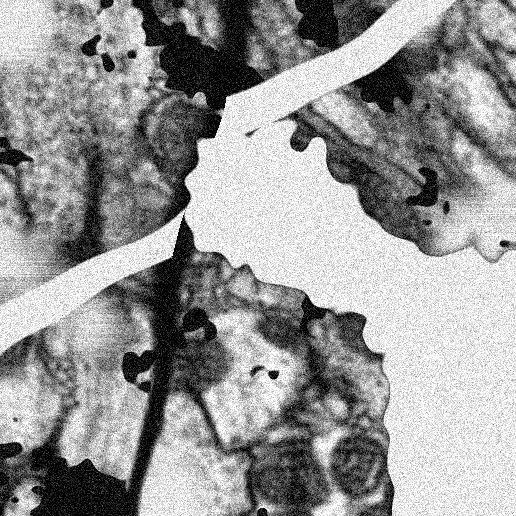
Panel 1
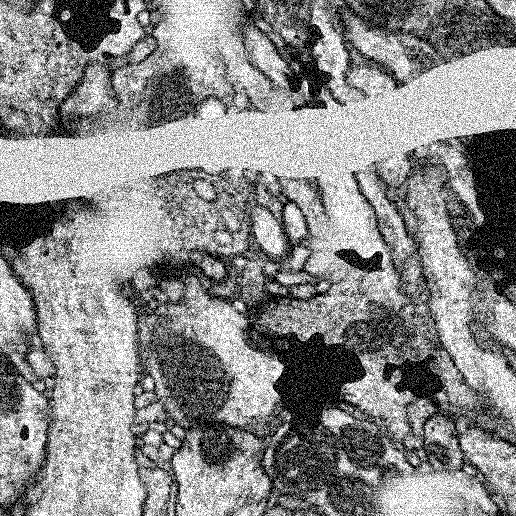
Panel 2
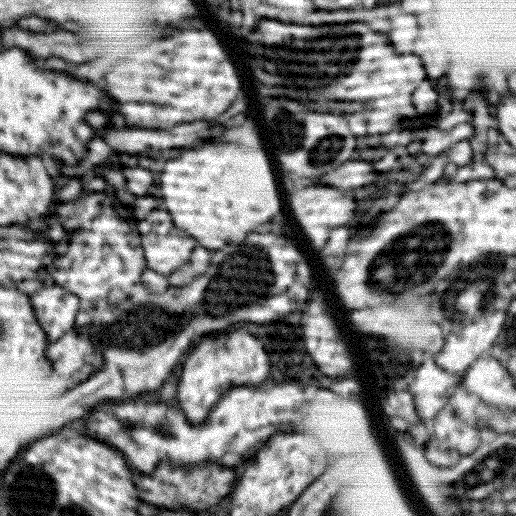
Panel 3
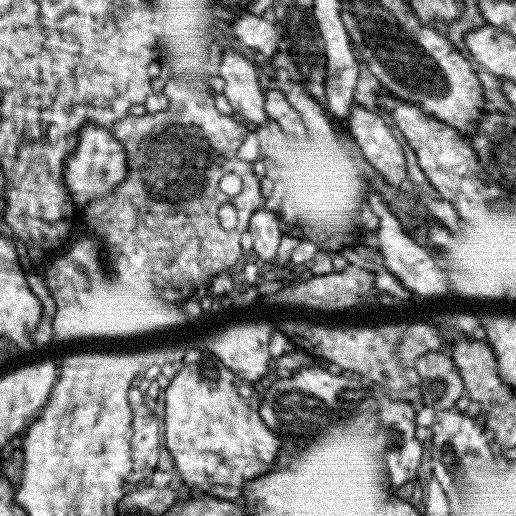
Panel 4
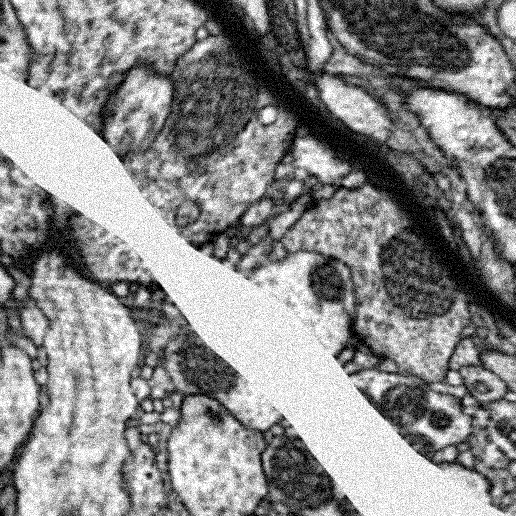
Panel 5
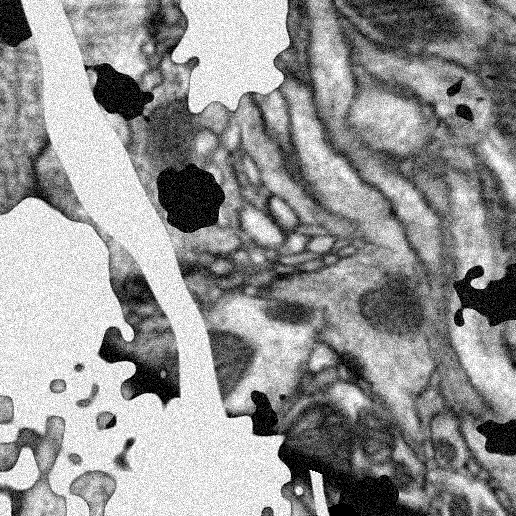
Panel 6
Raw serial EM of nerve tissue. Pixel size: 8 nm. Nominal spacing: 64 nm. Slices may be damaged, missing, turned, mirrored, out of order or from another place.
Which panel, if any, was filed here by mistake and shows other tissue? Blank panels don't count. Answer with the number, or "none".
3

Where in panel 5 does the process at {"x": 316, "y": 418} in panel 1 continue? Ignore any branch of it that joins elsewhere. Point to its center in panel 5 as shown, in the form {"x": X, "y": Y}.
{"x": 365, "y": 359}

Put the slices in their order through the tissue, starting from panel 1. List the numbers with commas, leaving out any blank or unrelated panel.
1, 5, 4, 6, 2

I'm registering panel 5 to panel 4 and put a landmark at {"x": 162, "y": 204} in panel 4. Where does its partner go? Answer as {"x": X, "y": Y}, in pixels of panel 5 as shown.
{"x": 192, "y": 148}

